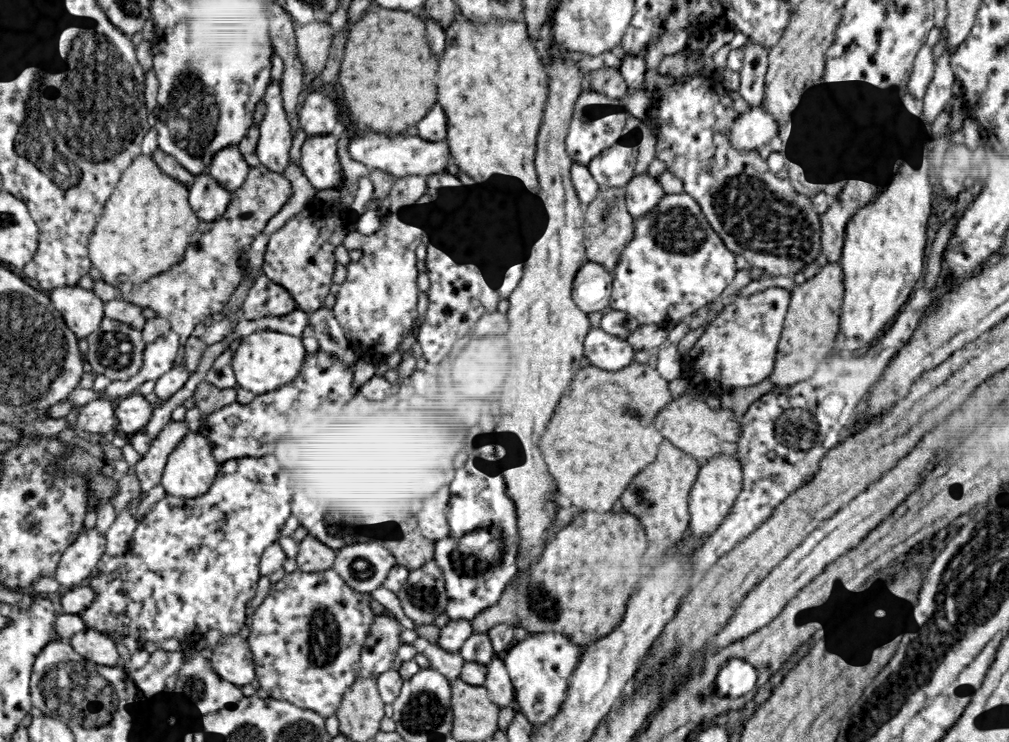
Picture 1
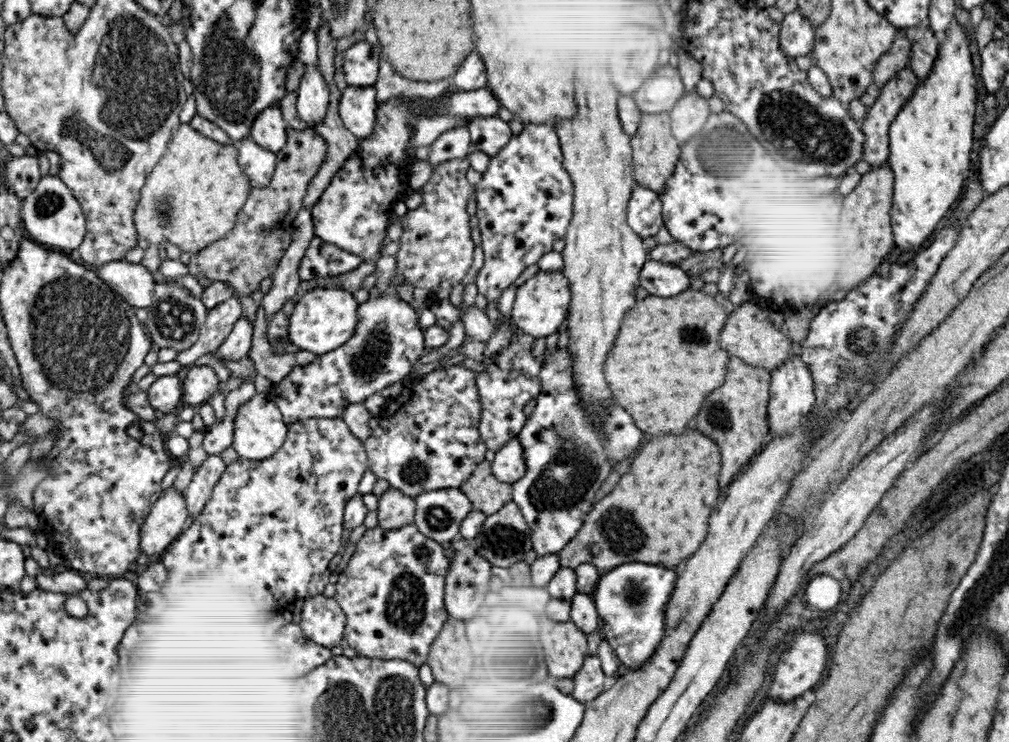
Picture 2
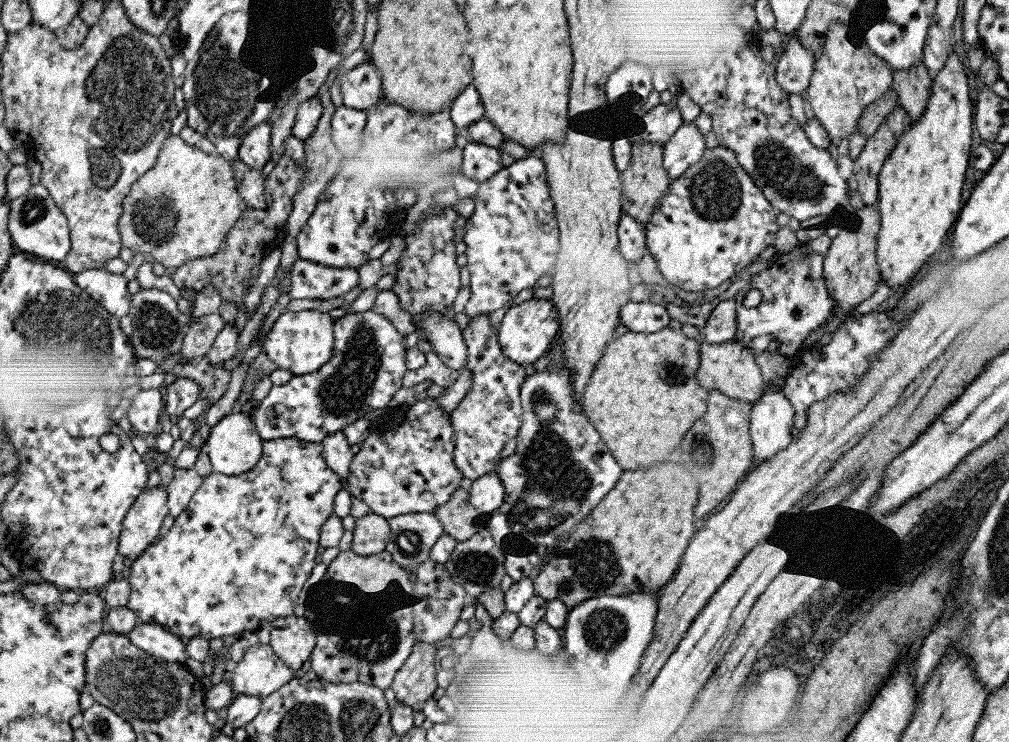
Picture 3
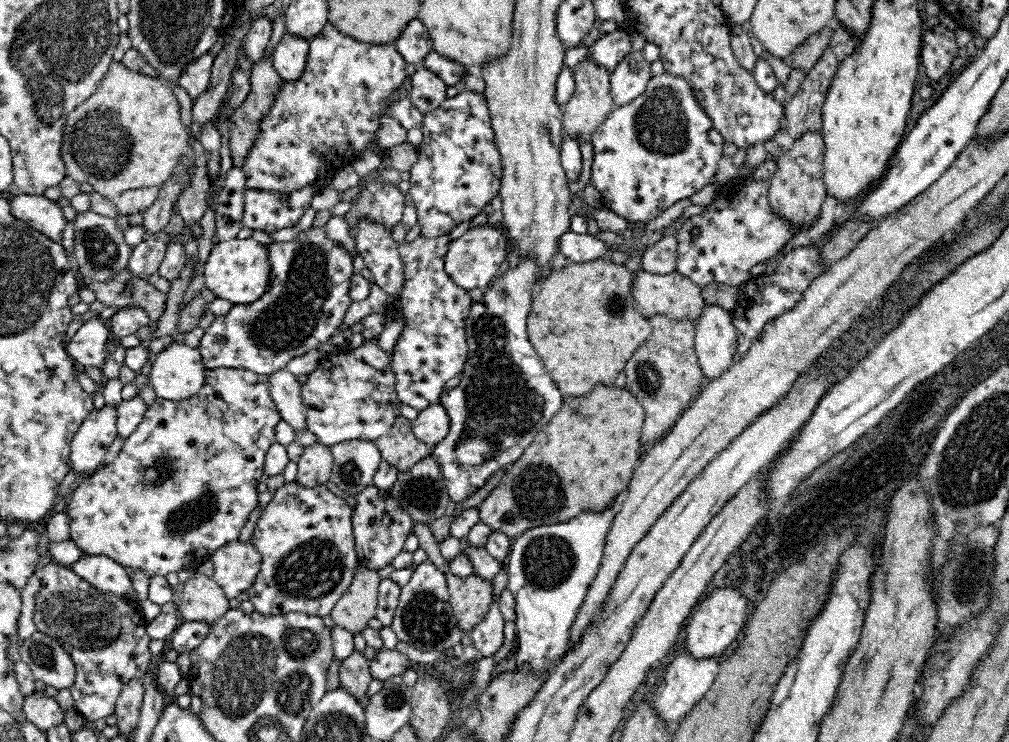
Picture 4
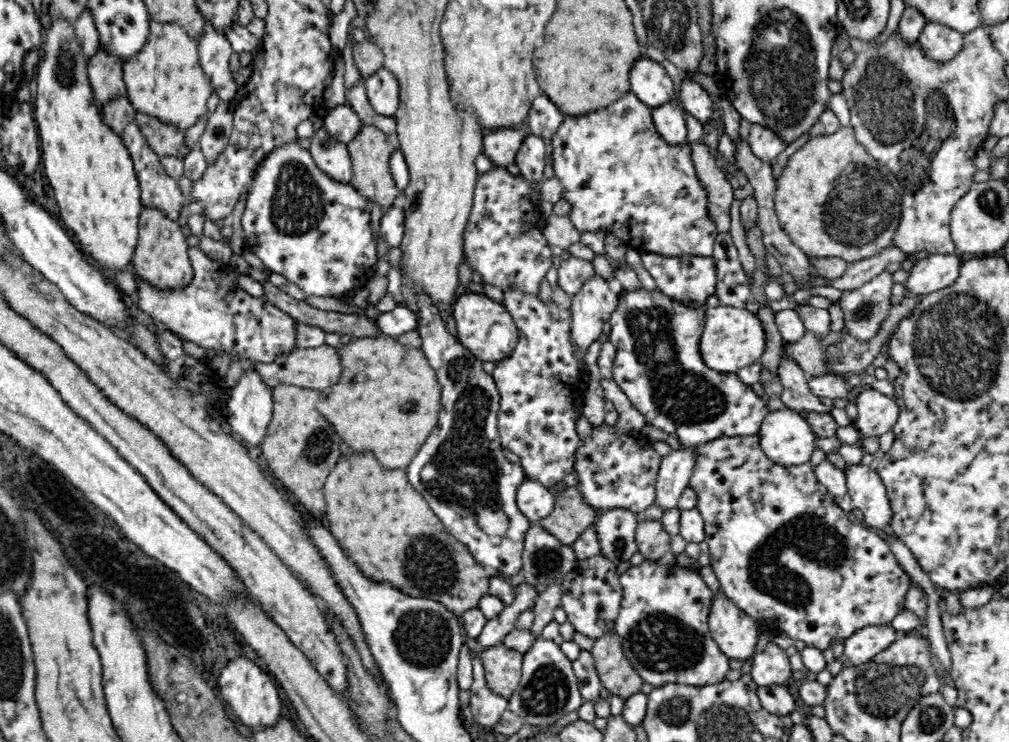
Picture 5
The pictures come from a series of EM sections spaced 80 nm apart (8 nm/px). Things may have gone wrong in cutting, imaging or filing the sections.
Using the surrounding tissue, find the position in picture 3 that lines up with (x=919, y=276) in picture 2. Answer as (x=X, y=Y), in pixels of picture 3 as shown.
(x=904, y=325)

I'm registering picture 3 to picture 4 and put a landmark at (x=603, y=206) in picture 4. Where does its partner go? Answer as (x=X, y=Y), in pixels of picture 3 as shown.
(x=659, y=275)

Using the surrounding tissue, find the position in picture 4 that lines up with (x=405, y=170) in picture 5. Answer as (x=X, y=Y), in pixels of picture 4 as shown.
(x=555, y=95)

